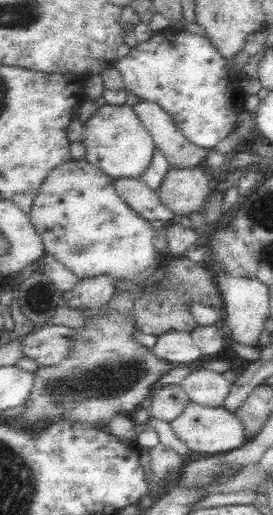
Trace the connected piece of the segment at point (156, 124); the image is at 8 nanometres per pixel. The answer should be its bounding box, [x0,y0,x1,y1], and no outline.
[133,99,212,167]

